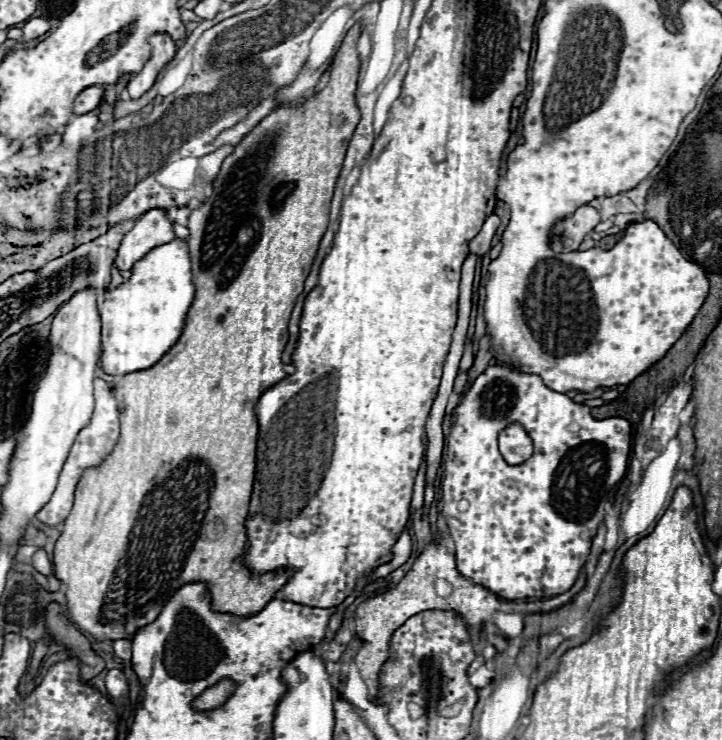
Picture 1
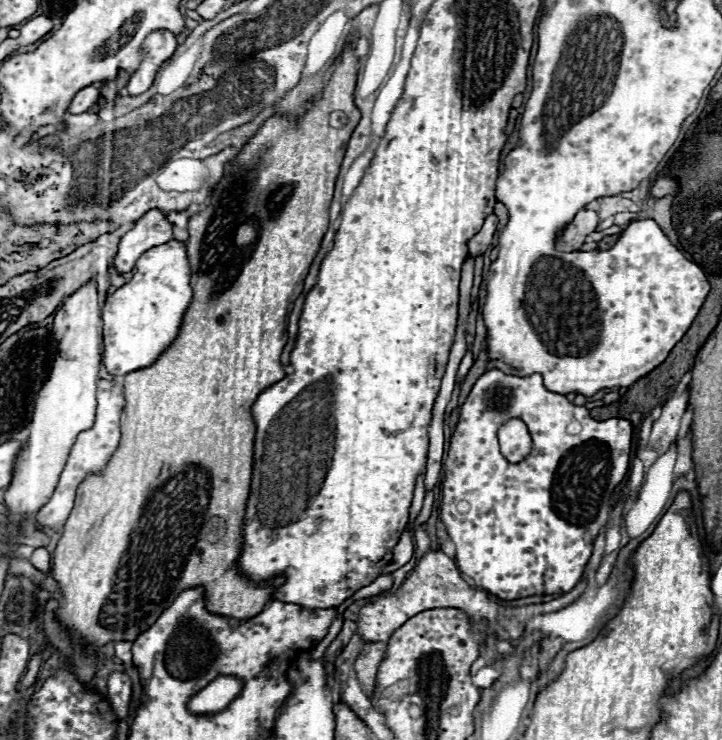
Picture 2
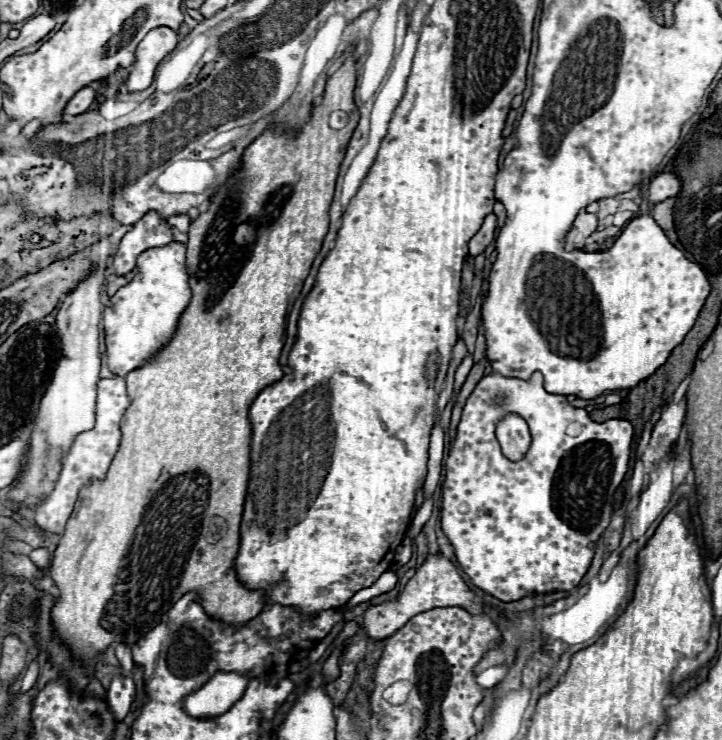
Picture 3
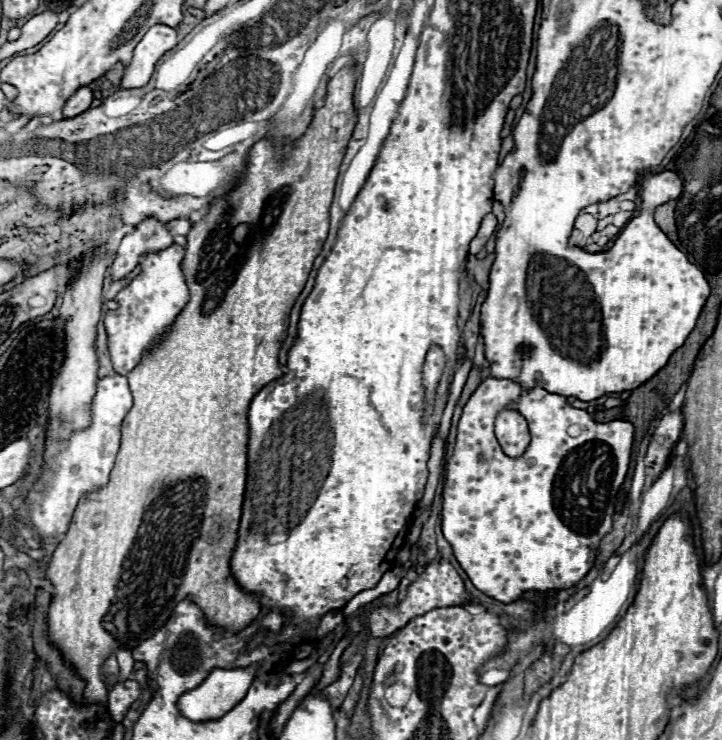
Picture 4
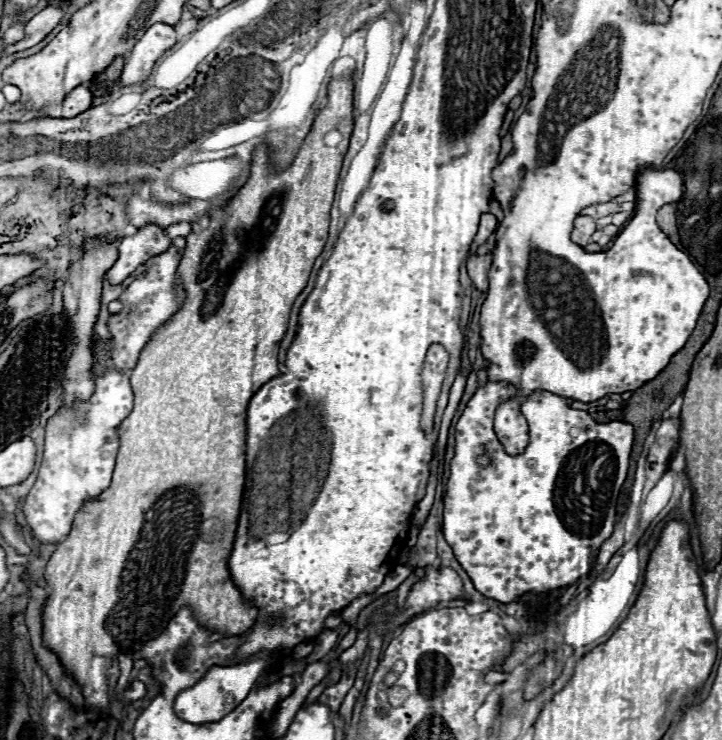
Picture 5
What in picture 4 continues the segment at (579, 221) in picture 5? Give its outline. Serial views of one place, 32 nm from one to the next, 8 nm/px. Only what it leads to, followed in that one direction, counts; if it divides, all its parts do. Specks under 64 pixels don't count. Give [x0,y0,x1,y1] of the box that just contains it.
[568,214,596,246]

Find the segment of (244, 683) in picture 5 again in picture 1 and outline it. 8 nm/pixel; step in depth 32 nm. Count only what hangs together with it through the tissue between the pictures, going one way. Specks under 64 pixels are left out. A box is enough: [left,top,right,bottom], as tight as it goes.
[194,680,234,708]

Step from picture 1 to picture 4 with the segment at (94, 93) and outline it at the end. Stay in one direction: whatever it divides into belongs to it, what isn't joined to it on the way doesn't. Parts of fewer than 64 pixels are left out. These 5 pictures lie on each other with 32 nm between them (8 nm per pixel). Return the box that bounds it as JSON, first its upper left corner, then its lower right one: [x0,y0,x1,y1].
[62,86,94,116]

